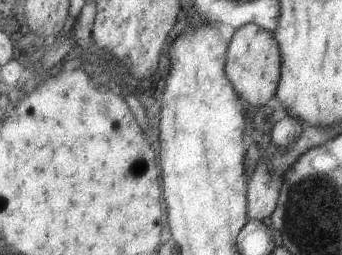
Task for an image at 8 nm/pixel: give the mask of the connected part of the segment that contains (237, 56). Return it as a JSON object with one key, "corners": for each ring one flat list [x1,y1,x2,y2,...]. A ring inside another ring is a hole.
{"corners":[[247,23,238,27,232,34,225,53,225,75,233,91,245,105,258,106,262,110,273,102,274,93,280,76,280,55,272,32]]}

